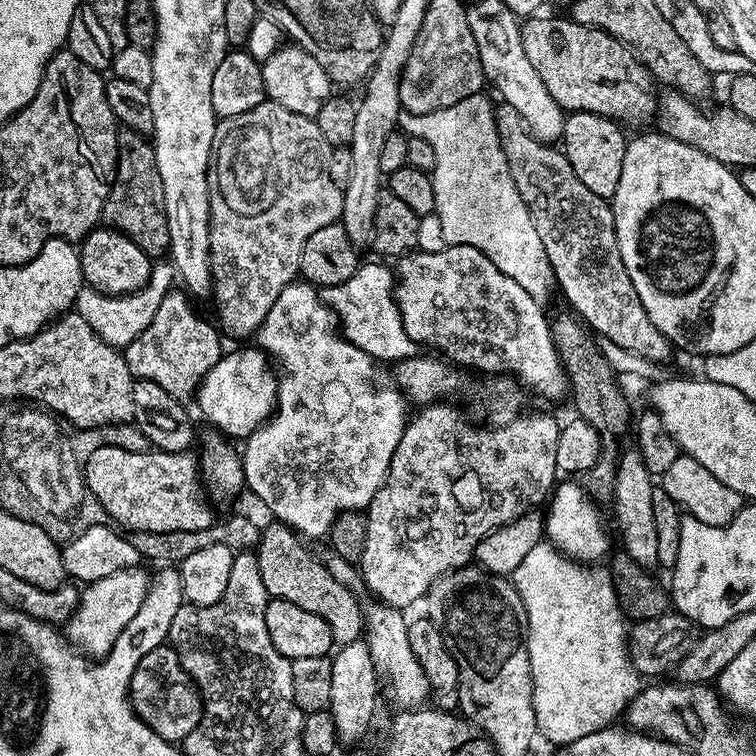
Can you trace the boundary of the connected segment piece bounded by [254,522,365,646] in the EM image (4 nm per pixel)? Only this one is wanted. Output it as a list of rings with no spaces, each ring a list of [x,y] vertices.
[[[271,522],[272,524],[264,524],[260,533],[260,543],[254,548],[256,557],[258,558],[258,574],[262,574],[262,586],[266,586],[269,597],[273,600],[285,600],[286,602],[294,602],[294,606],[302,606],[302,610],[310,610],[310,614],[318,614],[318,618],[322,618],[322,622],[326,622],[326,626],[330,626],[330,634],[332,635],[333,645],[349,644],[355,640],[361,639],[364,627],[364,612],[360,604],[356,601],[357,593],[351,588],[342,586],[342,582],[338,582],[338,578],[334,578],[334,574],[330,574],[327,563],[323,559],[319,560],[316,556],[311,556],[302,545],[301,541],[288,540],[290,537],[290,529],[288,525],[279,522]]]

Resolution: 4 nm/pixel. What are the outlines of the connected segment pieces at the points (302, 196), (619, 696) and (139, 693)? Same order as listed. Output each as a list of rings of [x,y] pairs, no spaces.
[[[271,102],[254,106],[254,110],[246,110],[246,114],[225,116],[217,123],[214,142],[212,143],[212,157],[208,163],[208,233],[210,234],[208,261],[212,271],[212,296],[214,301],[216,300],[216,312],[220,315],[218,324],[225,333],[228,331],[232,336],[255,337],[256,331],[262,326],[262,322],[266,318],[266,314],[270,314],[274,302],[278,302],[278,294],[282,294],[282,290],[286,290],[286,286],[300,276],[302,246],[306,246],[309,238],[317,230],[322,230],[322,226],[330,226],[339,221],[342,214],[344,194],[341,185],[336,184],[334,178],[330,178],[328,159],[332,149],[333,145],[326,142],[326,134],[322,134],[322,130],[318,130],[313,117],[294,114],[294,110],[286,110],[286,106],[278,106]]]
[[[541,542],[534,546],[530,554],[522,559],[518,568],[512,572],[510,579],[512,585],[518,590],[522,598],[524,613],[528,619],[526,625],[526,639],[528,641],[528,657],[530,658],[530,670],[532,671],[532,705],[534,706],[534,718],[536,719],[536,731],[541,737],[545,736],[550,743],[555,746],[563,746],[570,742],[578,742],[578,738],[586,738],[586,734],[594,734],[598,730],[615,725],[616,718],[625,713],[628,704],[640,693],[642,687],[642,677],[637,672],[636,667],[628,656],[628,628],[626,627],[626,617],[620,608],[620,603],[616,597],[616,591],[612,585],[612,577],[607,567],[589,566],[584,562],[577,562],[564,555],[553,545]]]
[[[170,646],[150,650],[134,670],[128,687],[128,700],[138,719],[146,722],[165,742],[182,742],[198,726],[202,715],[200,691],[186,674],[178,654]]]

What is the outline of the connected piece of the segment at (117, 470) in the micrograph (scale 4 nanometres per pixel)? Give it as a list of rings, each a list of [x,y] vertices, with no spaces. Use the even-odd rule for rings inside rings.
[[[104,444],[88,456],[83,483],[104,507],[104,515],[129,533],[136,531],[198,531],[214,523],[208,500],[200,496],[198,460],[191,451],[131,452]],[[193,455],[193,456],[192,456]],[[120,524],[121,525],[120,525]]]

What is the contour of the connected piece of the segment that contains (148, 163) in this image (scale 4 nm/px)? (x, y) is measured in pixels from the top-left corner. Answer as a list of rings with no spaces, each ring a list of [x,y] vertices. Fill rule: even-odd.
[[[126,127],[117,131],[116,177],[104,203],[102,220],[107,227],[129,236],[150,258],[160,258],[168,252],[170,230],[166,222],[162,174],[158,174],[156,149],[143,132]]]

